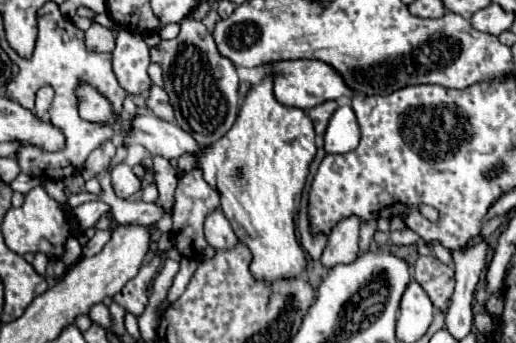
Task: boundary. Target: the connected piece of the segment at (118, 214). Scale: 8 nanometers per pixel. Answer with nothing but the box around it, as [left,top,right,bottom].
[101,172,165,226]

